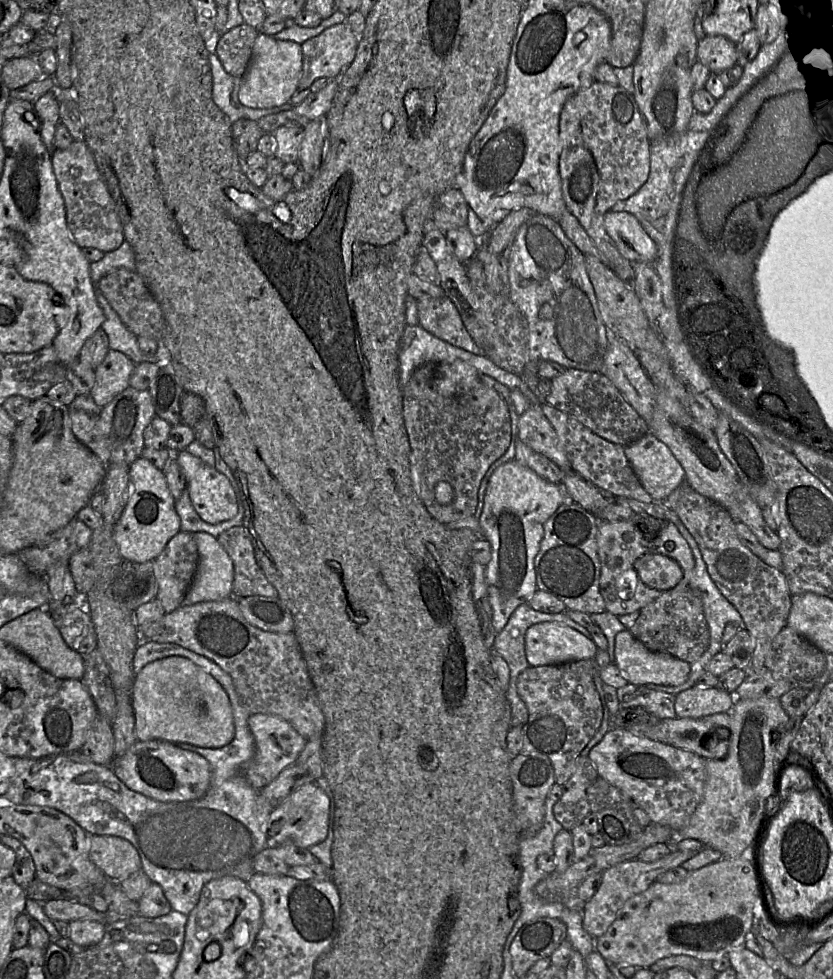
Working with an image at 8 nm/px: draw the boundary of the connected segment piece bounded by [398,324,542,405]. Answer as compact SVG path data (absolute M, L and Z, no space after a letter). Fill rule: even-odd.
M419 324L406 325L400 340L398 353L400 388L403 390L413 370L421 364L435 363L438 365L442 362L452 362L457 359L463 360L474 366L479 372L479 374L486 374L493 377L494 379L508 387L510 390L518 389L528 399L531 405L542 404L542 400L537 394L537 391L529 388L522 380L520 375L507 372L497 367L491 360L489 360L483 354L473 354L463 348L456 347L446 341L437 338L433 334L427 332Z

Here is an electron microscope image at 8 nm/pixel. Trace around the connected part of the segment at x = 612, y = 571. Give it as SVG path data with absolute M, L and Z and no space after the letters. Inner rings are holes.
M637 514L628 521L600 522L596 543L600 561L600 593L604 599L606 610L616 616L640 611L665 592L650 588L640 580L634 564L643 555L660 554L678 562L683 570L680 585L683 585L685 590L689 588L695 559L689 544L676 525L670 521L663 522L663 520L649 515ZM651 530L658 532L656 534L647 533Z

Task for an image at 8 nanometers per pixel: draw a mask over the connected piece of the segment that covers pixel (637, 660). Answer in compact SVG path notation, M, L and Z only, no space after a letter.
M629 630L617 634L615 640L616 665L627 679L628 683L645 685L658 684L663 686L677 686L684 683L691 672L691 664L664 652L649 650L637 640Z

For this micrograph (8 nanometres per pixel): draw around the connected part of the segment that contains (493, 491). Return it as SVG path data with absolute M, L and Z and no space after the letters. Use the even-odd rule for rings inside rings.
M515 460L502 464L491 475L479 518L479 537L487 539L491 545L491 560L486 565L485 577L497 634L517 607L527 603L538 590L534 560L544 536L544 524L567 499L561 485L546 481Z

